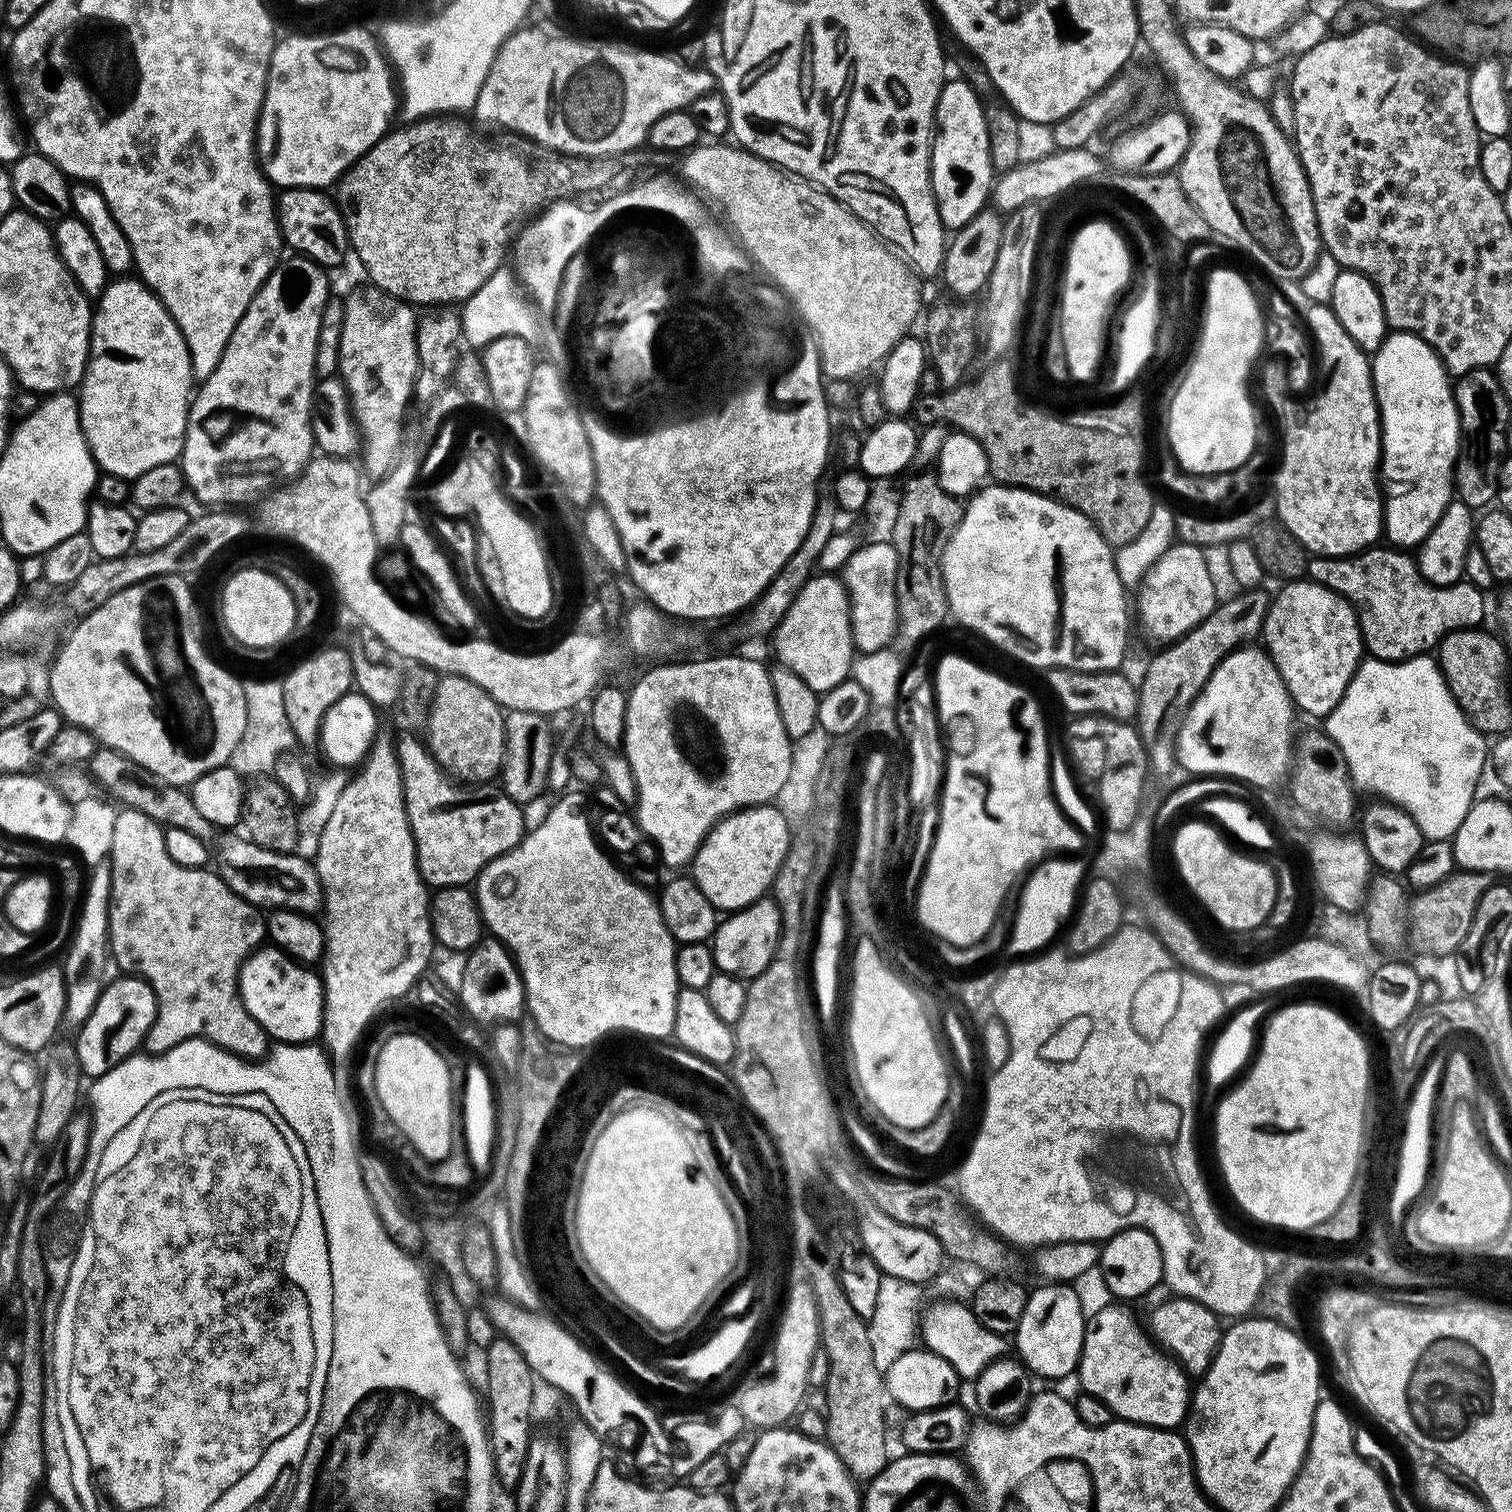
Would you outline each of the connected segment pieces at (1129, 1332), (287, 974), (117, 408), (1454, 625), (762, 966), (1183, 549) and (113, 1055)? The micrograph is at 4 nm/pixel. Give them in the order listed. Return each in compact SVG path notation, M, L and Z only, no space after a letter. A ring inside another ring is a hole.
M1112 1302L1116 1304L1108 1304L1105 1308L1100 1308L1096 1313L1089 1315L1087 1317L1086 1323L1084 1325L1084 1345L1080 1351L1080 1362L1078 1365L1078 1377L1080 1376L1080 1384L1085 1393L1093 1396L1096 1399L1100 1399L1101 1402L1105 1404L1112 1411L1113 1417L1128 1420L1131 1424L1146 1424L1149 1428L1162 1428L1165 1430L1176 1430L1185 1423L1188 1410L1190 1407L1190 1384L1188 1388L1188 1383L1190 1383L1190 1377L1167 1352L1161 1350L1154 1343L1151 1335L1146 1331L1145 1325L1131 1312L1129 1305L1124 1302Z
M261 946L244 960L240 967L240 997L246 1010L257 1020L273 1041L285 1044L306 1044L315 1041L324 1030L324 981L311 967L293 960L275 946Z
M116 278L104 287L103 294L98 297L92 313L92 337L88 343L88 369L84 372L84 379L78 388L78 403L80 406L80 425L84 431L84 437L88 443L88 449L92 451L92 459L96 461L101 473L109 472L120 480L131 482L137 480L146 470L154 466L173 463L184 449L184 435L188 425L188 410L194 399L194 384L192 388L192 356L193 353L186 346L178 326L172 315L166 310L166 306L155 296L152 291L139 278Z
M1373 546L1367 552L1358 552L1354 556L1341 556L1339 558L1312 558L1308 562L1307 575L1311 577L1315 583L1324 584L1330 590L1334 590L1339 596L1345 596L1350 601L1353 608L1356 610L1356 617L1360 623L1360 637L1364 639L1365 649L1375 659L1378 660L1409 660L1411 656L1423 656L1431 653L1433 649L1439 645L1444 637L1449 636L1451 632L1456 632L1460 628L1480 628L1484 620L1484 596L1485 593L1481 589L1476 588L1473 584L1461 582L1458 584L1451 584L1450 586L1438 586L1425 580L1420 572L1420 568L1416 564L1415 559L1407 551L1397 550L1392 546Z
M761 898L721 919L716 925L716 935L710 941L715 967L719 971L751 978L762 974L776 953L776 944L780 940L780 911L776 901ZM728 919L728 920L724 920Z
M1183 542L1173 543L1171 548L1158 558L1156 565L1144 576L1144 583L1138 589L1140 595L1140 620L1144 623L1144 628L1156 640L1160 642L1171 642L1177 640L1179 636L1184 636L1194 626L1207 618L1208 615L1218 607L1216 600L1216 584L1212 581L1212 572L1208 569L1208 560L1205 549L1195 548L1193 544Z
M135 974L120 979L124 980L112 980L104 988L92 1013L77 1031L81 1032L74 1036L79 1071L89 1078L106 1074L135 1053L141 1047L139 1044L143 1042L144 1035L147 1037L156 1023L156 991L151 984Z

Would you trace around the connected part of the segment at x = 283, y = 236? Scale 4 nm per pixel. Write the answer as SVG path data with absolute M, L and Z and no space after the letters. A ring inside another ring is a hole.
M285 188L275 197L275 204L280 239L287 247L288 244L292 247L293 253L307 256L328 270L342 263L344 255L349 255L348 227L340 207L327 191L318 188Z

